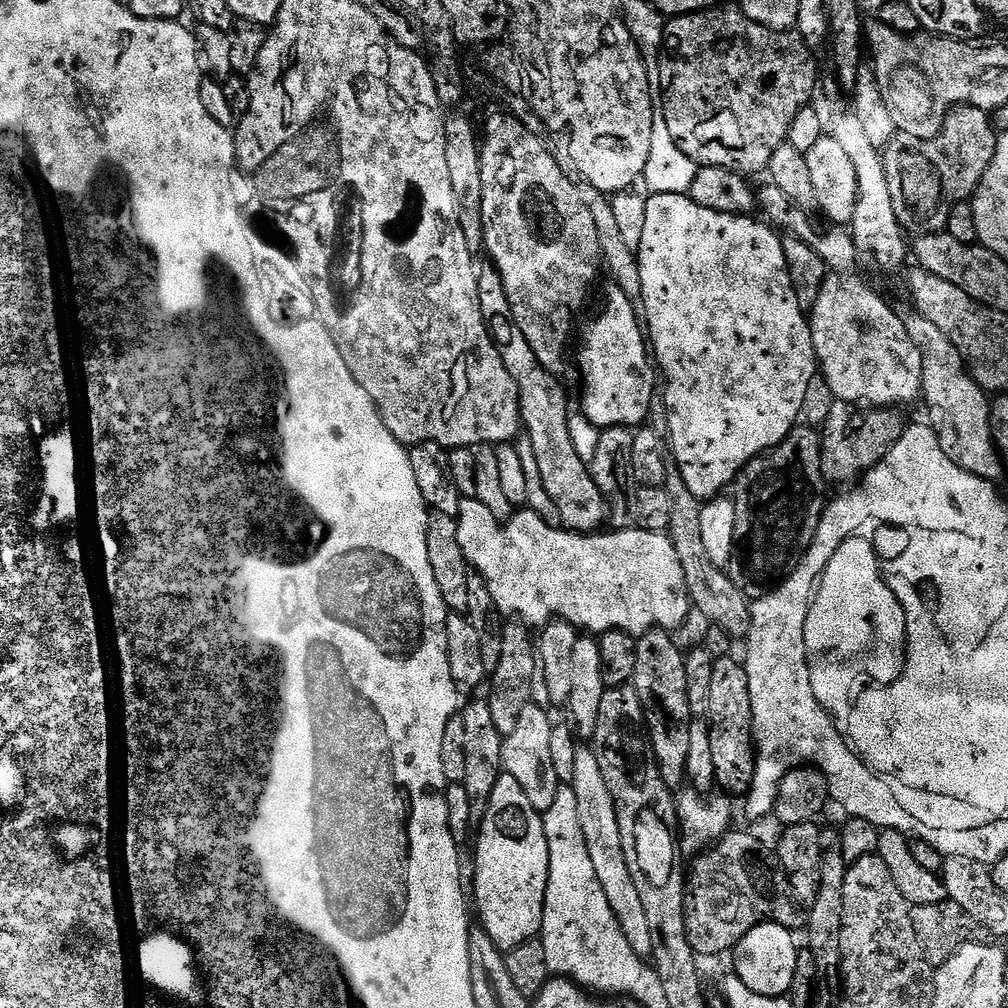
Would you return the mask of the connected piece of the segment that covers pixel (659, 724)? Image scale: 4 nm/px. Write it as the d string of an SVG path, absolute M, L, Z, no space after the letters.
M653 628L651 632L645 632L643 636L639 637L634 644L636 650L636 672L633 674L630 681L633 688L635 688L638 698L642 702L642 710L644 711L644 722L646 725L646 731L648 733L649 740L652 741L652 752L656 756L656 764L660 767L660 773L662 778L666 782L666 786L670 789L676 790L681 787L680 783L685 783L688 775L688 755L690 754L690 730L692 729L692 721L694 719L694 713L692 711L692 703L688 697L688 679L686 678L686 652L685 649L678 647L675 642L672 641L672 632L662 629Z

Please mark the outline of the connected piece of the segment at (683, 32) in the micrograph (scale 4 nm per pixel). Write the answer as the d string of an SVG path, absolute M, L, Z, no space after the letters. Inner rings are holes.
M739 7L723 8L703 8L701 12L693 12L686 16L677 16L669 19L664 26L664 50L660 53L660 83L659 91L664 91L662 101L666 123L670 128L670 135L674 138L686 155L695 164L706 168L725 168L731 172L741 174L753 174L752 172L763 173L768 167L770 158L774 158L774 150L782 146L788 139L790 122L794 122L794 114L798 110L809 107L812 91L816 88L816 60L813 49L809 48L799 32L789 30L786 32L775 32L758 22L754 22L747 14L740 11Z

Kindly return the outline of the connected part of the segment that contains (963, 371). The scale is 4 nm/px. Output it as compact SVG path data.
M919 314L904 316L904 325L922 354L922 404L928 407L927 423L936 431L942 450L958 466L983 480L999 481L1004 468L992 434L992 404L984 389L977 386L961 352L934 326Z

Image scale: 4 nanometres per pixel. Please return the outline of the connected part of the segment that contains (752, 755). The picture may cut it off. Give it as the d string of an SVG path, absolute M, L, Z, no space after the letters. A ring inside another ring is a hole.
M735 655L724 656L717 659L712 665L712 681L710 682L710 698L708 699L708 711L706 719L709 723L710 754L714 754L714 780L721 784L723 791L747 793L754 782L756 773L756 745L752 734L752 707L750 706L750 686L746 678L746 670L743 663Z

